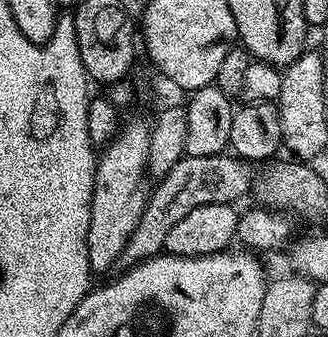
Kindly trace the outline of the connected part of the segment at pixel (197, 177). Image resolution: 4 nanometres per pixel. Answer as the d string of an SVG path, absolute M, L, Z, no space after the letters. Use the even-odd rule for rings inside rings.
M223 153L220 155L209 155L208 157L192 157L191 155L183 155L180 161L176 161L176 165L172 165L172 169L168 169L168 173L162 180L157 182L158 188L149 192L146 208L140 217L140 221L136 225L136 229L132 231L132 237L128 239L128 245L124 247L116 264L119 272L129 271L130 268L142 262L144 259L151 259L166 251L166 242L168 241L168 232L179 223L181 219L188 213L192 213L192 209L200 209L200 205L216 205L217 203L233 203L237 204L238 199L242 199L247 194L251 194L252 188L256 182L256 171L253 171L251 164L245 159L238 158L233 153Z

